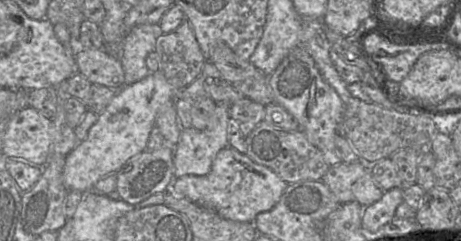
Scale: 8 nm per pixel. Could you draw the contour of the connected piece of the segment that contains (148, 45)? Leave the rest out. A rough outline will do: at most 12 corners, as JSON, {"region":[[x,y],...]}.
{"region":[[137,25],[113,52],[124,70],[124,85],[151,73],[146,57],[163,31]]}

